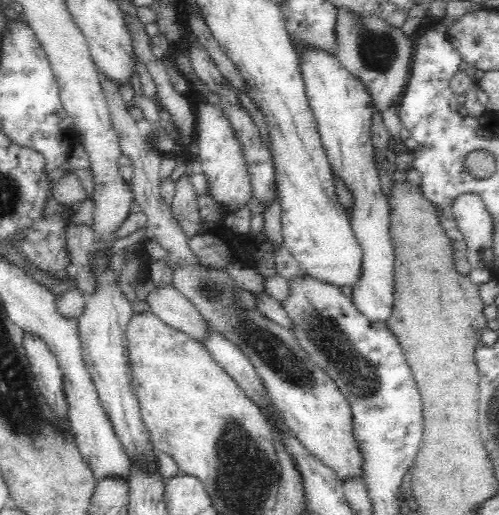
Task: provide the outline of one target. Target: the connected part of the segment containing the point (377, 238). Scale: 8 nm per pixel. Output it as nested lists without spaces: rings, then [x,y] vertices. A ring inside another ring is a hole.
[[[297,49],[301,58],[301,72],[309,104],[315,112],[319,134],[327,150],[327,158],[333,166],[336,177],[343,182],[351,194],[348,212],[354,235],[363,251],[361,273],[355,281],[351,302],[353,306],[371,321],[384,321],[393,313],[395,289],[395,255],[390,237],[390,213],[385,193],[381,191],[377,168],[375,167],[375,148],[371,142],[371,119],[373,119],[373,100],[367,88],[353,77],[341,64],[320,49],[304,51]]]

